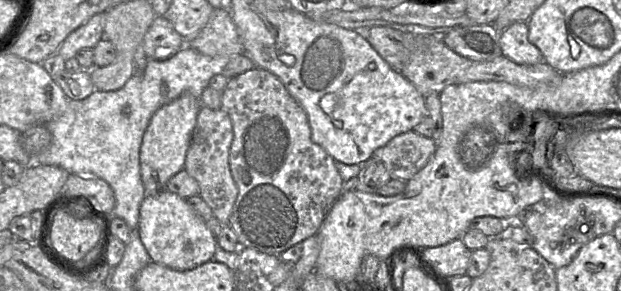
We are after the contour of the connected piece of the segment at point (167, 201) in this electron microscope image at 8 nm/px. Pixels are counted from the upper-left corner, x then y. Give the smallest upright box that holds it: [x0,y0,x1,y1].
[137,190,218,271]

